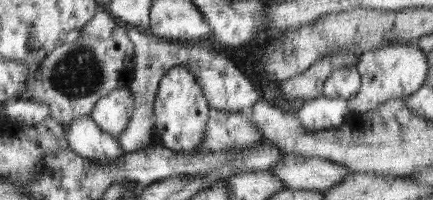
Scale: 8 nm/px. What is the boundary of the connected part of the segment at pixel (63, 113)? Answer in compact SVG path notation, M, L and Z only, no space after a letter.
M118 24L108 39L94 37L71 37L57 49L50 51L41 63L35 65L26 79L26 91L18 99L33 101L33 103L47 103L50 116L58 122L65 123L70 119L90 116L97 101L105 97L114 89L128 88L134 78L134 43L129 39L126 28Z

